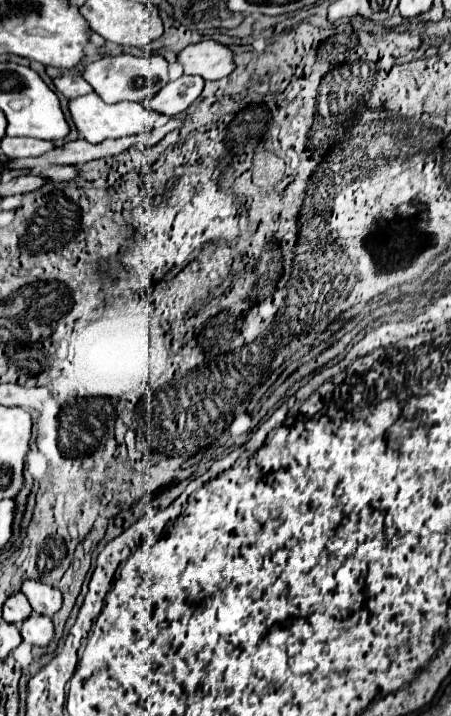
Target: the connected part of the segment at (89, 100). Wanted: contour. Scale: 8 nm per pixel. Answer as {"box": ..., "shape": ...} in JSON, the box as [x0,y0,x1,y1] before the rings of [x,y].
{"box":[68,94,166,144],"shape":[[[86,94],[86,96],[78,96],[78,98],[70,100],[68,112],[70,112],[70,120],[76,126],[76,130],[80,132],[80,136],[84,140],[88,140],[90,144],[100,144],[108,138],[116,140],[116,138],[122,138],[122,136],[134,136],[134,134],[140,134],[140,132],[150,132],[156,126],[156,122],[162,122],[162,124],[166,122],[166,118],[162,114],[148,112],[138,102],[106,104],[96,94]]]}

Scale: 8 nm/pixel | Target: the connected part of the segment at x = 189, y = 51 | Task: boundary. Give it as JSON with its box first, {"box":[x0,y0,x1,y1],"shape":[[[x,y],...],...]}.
{"box":[178,40,234,82],"shape":[[[202,40],[186,46],[178,54],[178,62],[184,66],[184,74],[200,76],[206,82],[226,78],[234,70],[234,54],[228,46],[214,40]]]}

